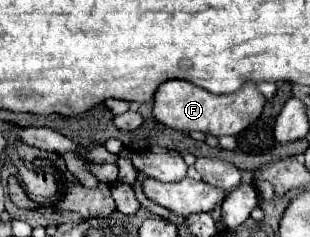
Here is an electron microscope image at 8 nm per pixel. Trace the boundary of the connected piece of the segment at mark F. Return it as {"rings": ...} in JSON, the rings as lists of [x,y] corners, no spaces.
{"rings":[[[170,79],[164,81],[156,95],[154,95],[154,117],[156,121],[172,127],[172,129],[180,129],[180,131],[202,131],[202,133],[210,133],[210,135],[238,135],[240,131],[244,131],[248,125],[252,125],[262,109],[266,105],[266,97],[256,89],[254,81],[244,83],[242,89],[228,93],[228,95],[214,95],[206,89],[200,89],[196,85],[192,85],[190,81],[180,81],[180,79]]]}

